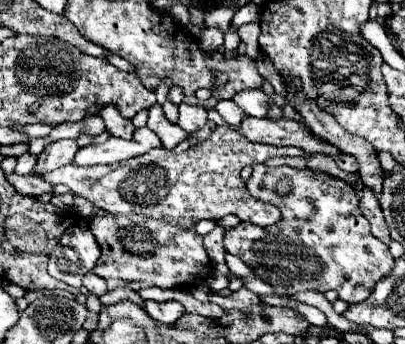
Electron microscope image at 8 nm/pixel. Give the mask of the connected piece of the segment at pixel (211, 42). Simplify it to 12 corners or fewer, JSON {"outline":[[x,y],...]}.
{"outline":[[207,27],[199,37],[205,55],[223,45],[223,33]]}

